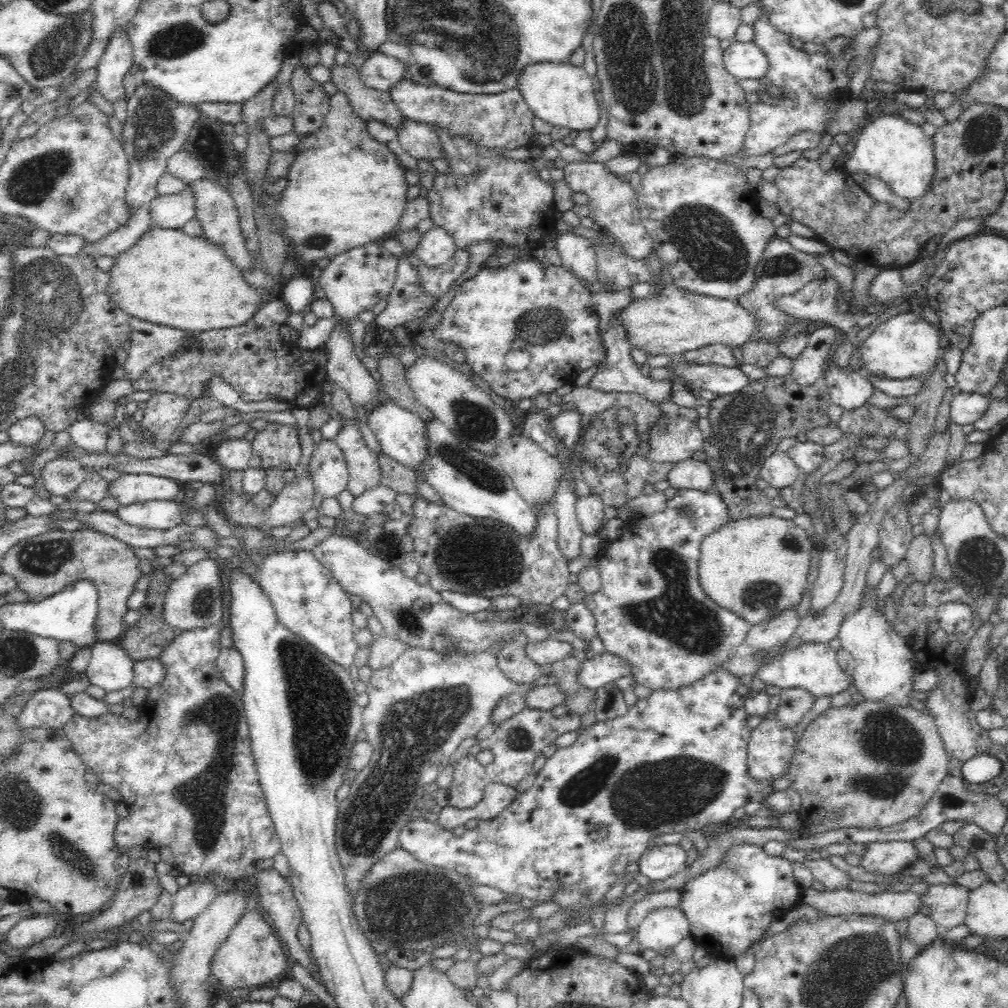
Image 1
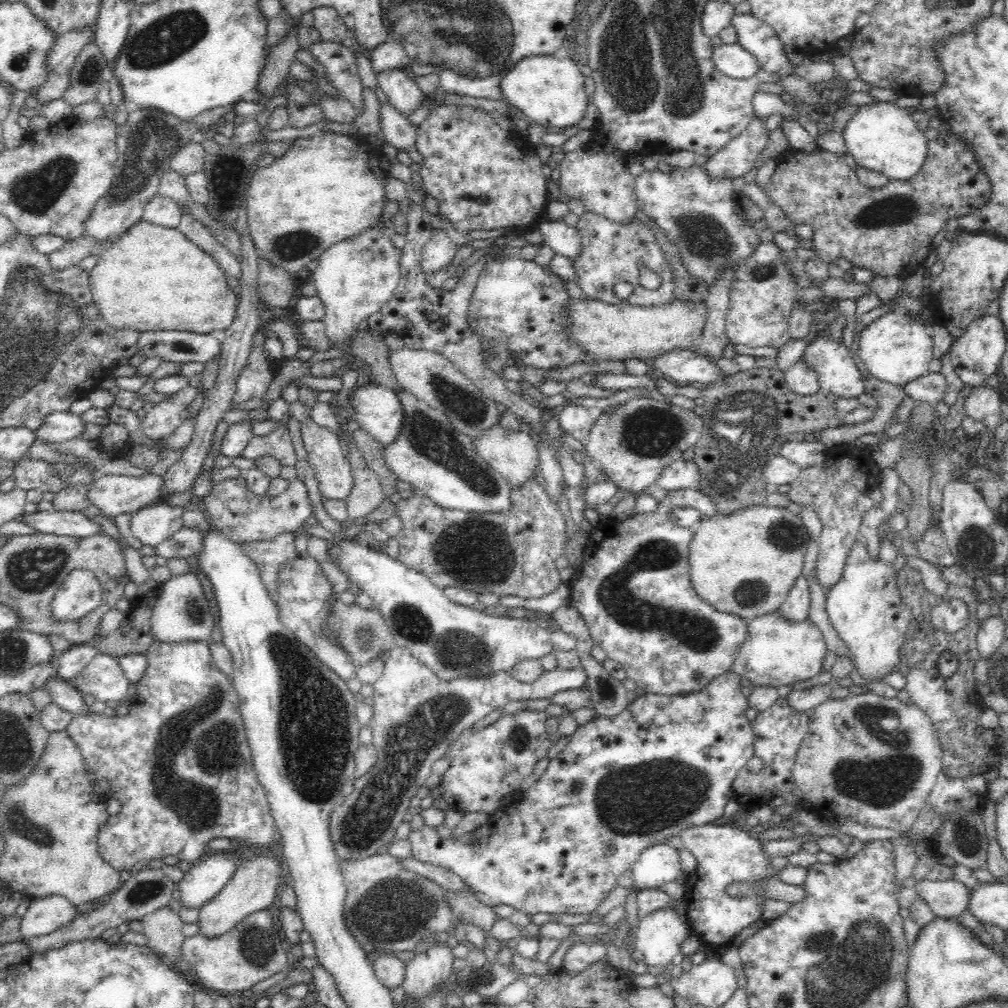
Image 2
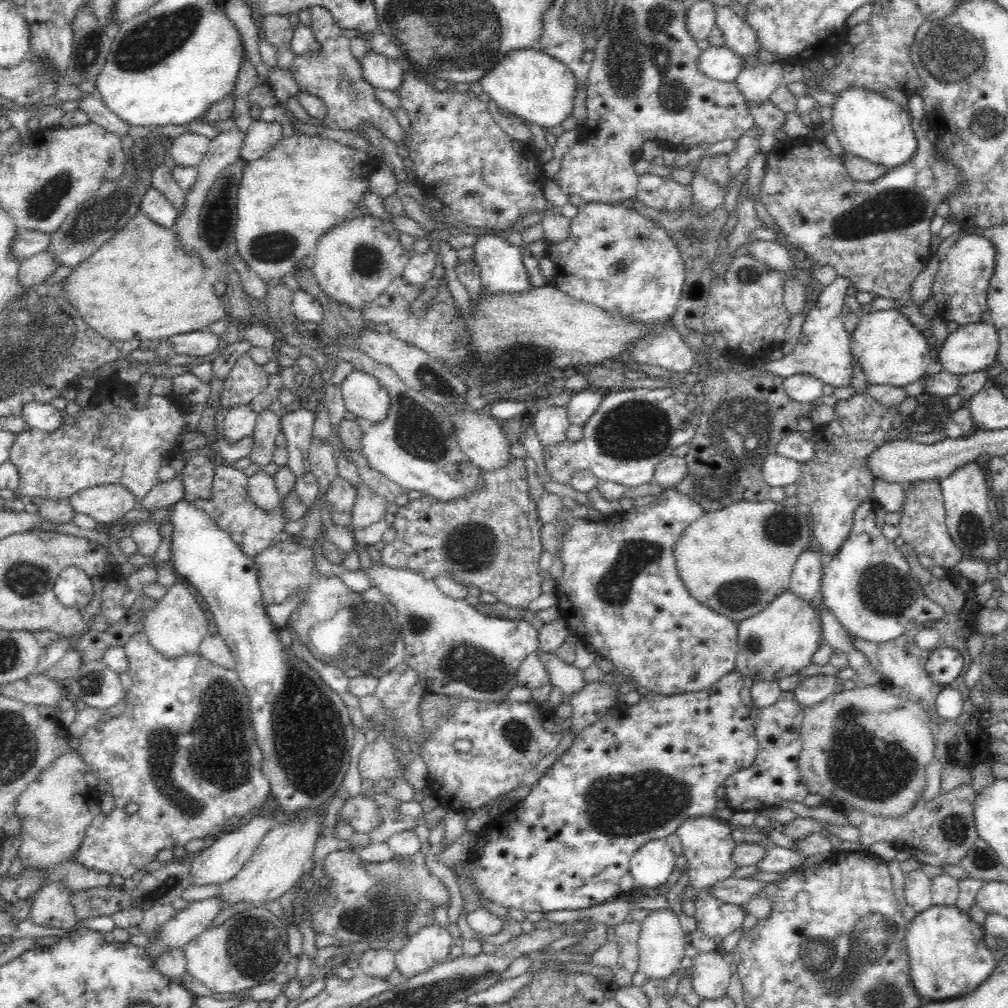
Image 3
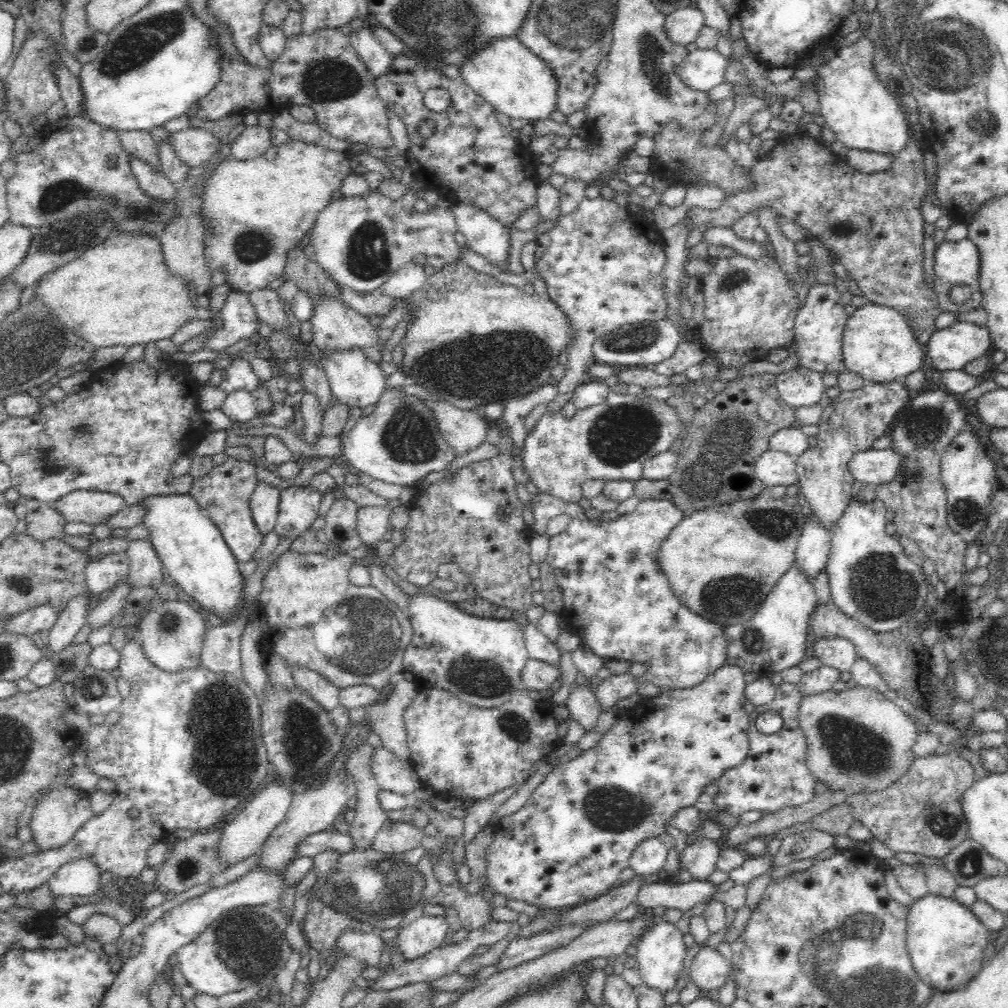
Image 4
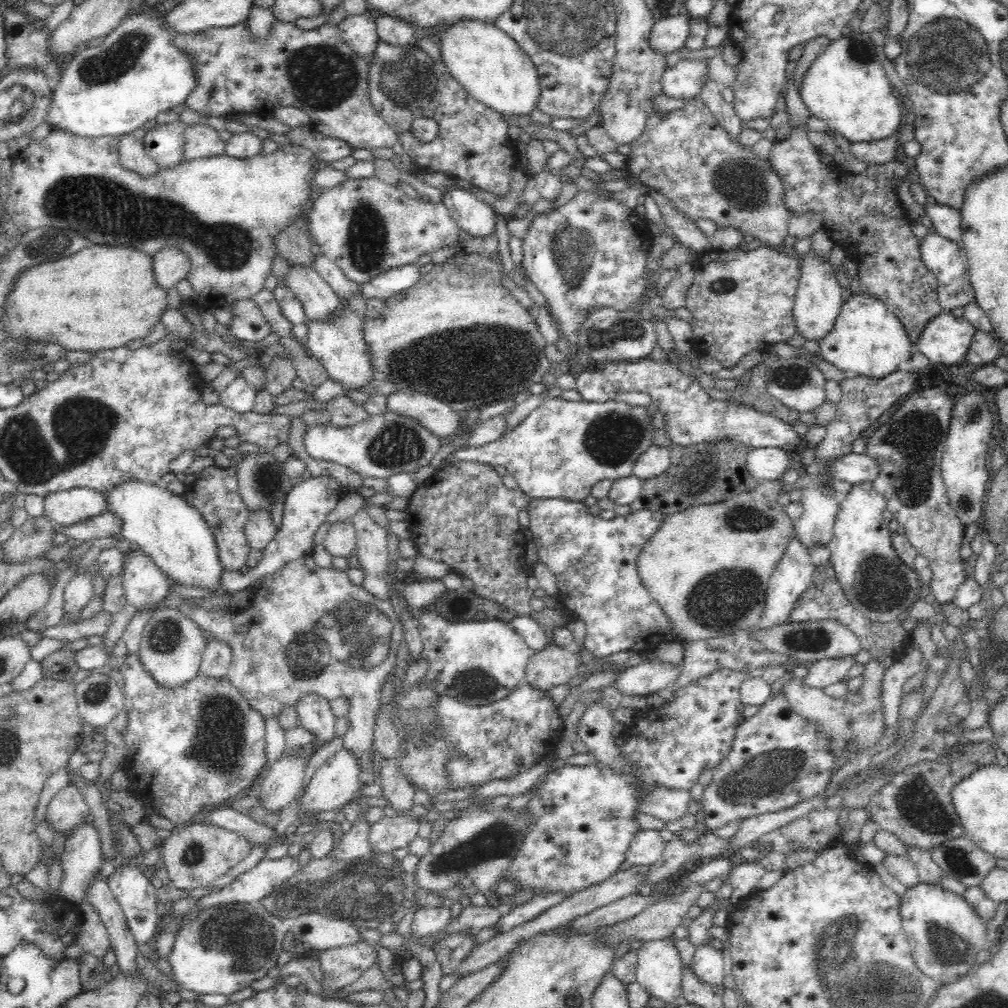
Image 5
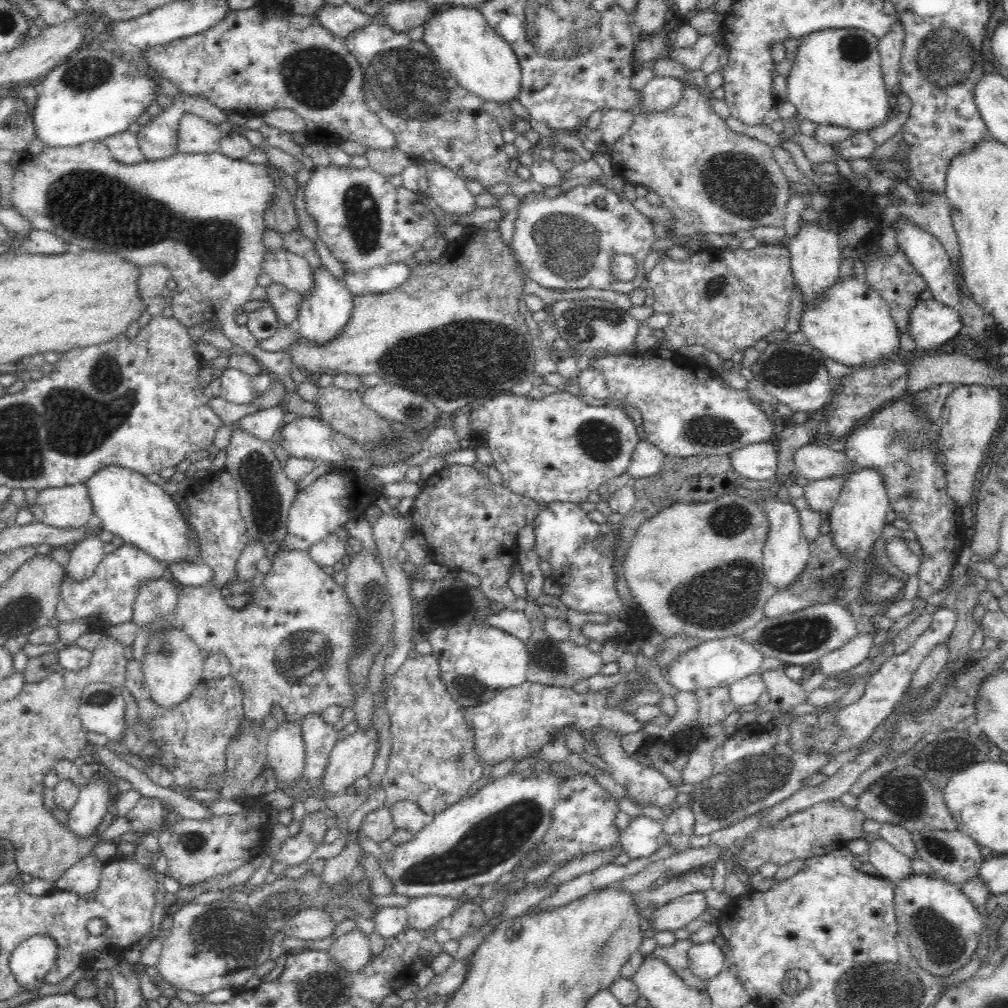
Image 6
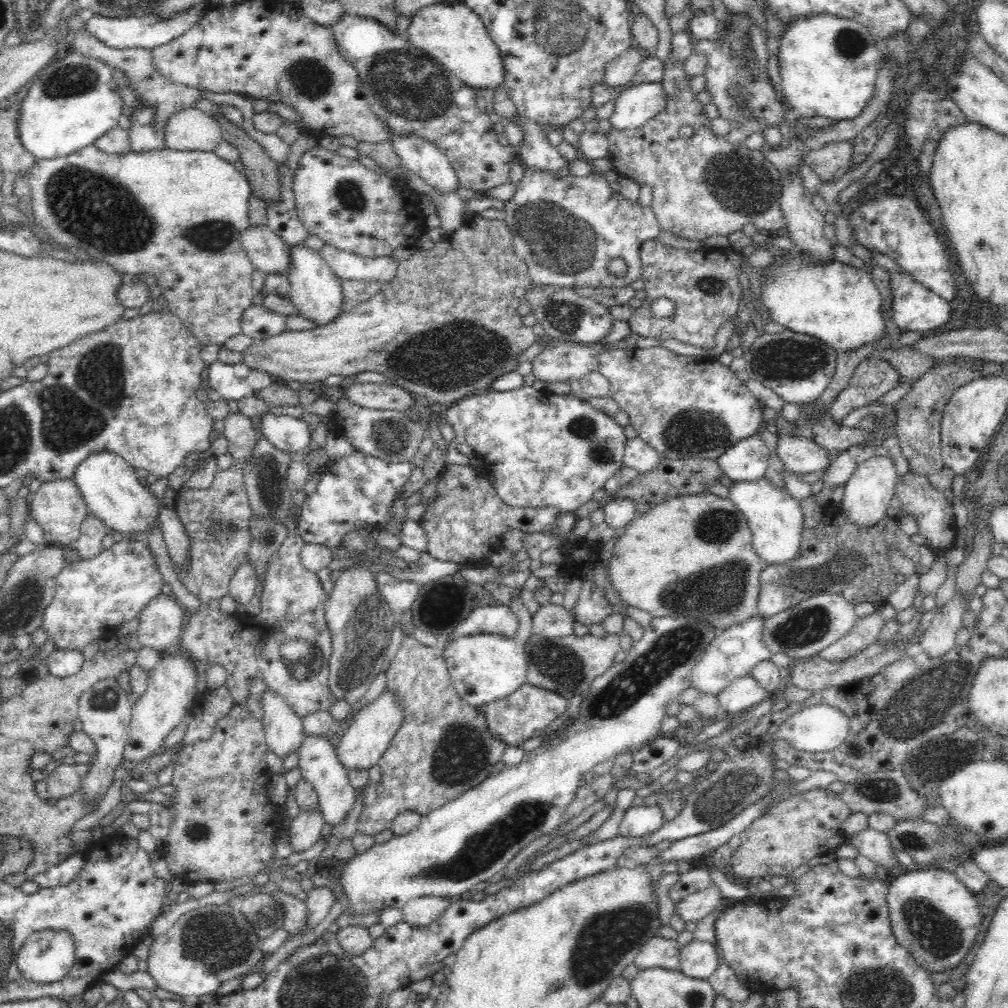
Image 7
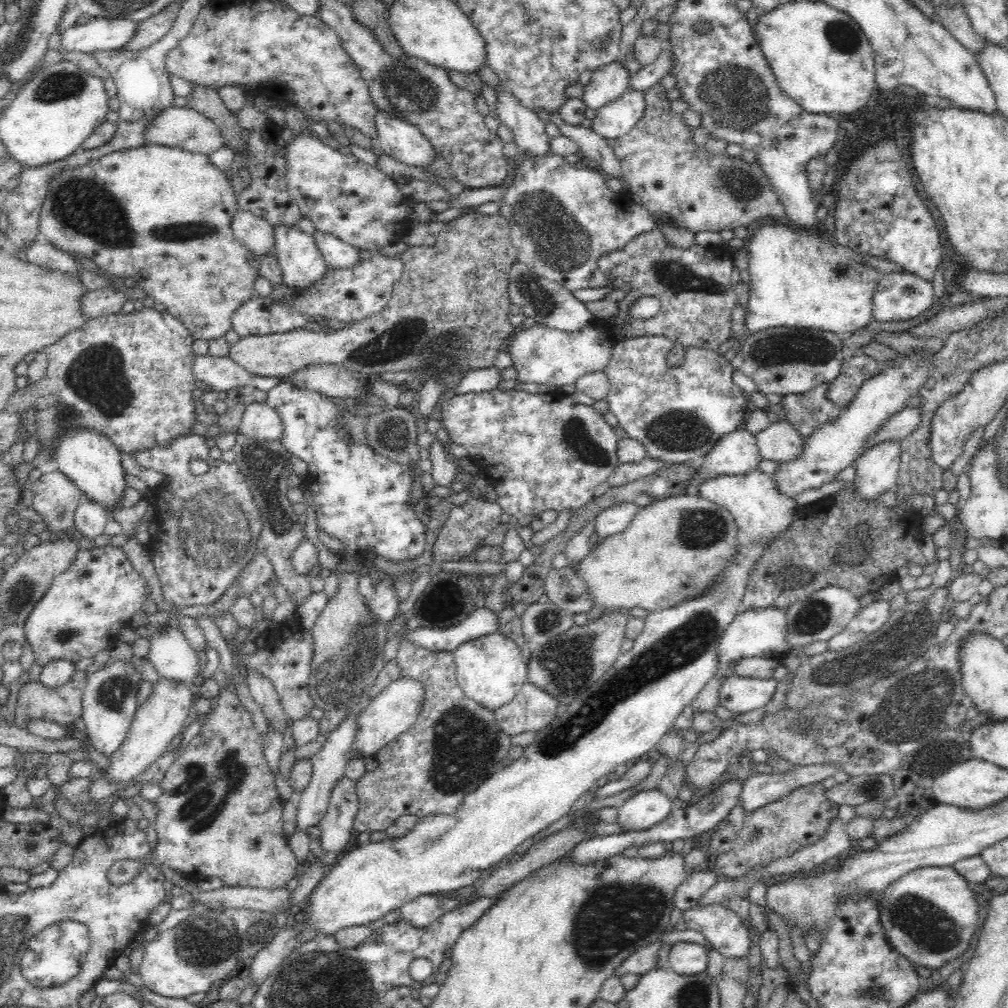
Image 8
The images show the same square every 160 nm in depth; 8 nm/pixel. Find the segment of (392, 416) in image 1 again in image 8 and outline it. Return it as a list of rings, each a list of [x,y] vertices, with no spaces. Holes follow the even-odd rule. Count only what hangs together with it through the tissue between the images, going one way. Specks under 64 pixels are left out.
[[[272,224],[274,253],[282,270],[283,284],[305,292],[318,283],[327,270],[313,236],[289,224]]]

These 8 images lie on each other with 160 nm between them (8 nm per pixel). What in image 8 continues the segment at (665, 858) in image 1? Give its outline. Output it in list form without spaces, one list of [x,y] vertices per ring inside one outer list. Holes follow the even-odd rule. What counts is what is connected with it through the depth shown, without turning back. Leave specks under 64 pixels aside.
[[[658,786],[642,790],[620,806],[617,824],[625,831],[647,830],[663,822],[674,808],[674,800],[662,793]]]

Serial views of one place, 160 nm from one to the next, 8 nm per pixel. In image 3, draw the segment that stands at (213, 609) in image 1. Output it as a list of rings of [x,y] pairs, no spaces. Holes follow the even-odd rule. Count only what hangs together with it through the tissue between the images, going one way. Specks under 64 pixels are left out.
[[[174,583],[167,590],[167,594],[145,613],[143,631],[152,648],[164,658],[194,654],[199,649],[202,638],[210,633],[208,620],[192,595],[188,583]]]

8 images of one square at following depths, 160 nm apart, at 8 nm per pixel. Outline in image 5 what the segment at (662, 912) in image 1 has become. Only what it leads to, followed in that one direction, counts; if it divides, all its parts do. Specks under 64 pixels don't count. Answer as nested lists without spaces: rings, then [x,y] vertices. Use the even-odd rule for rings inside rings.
[[[673,936],[645,941],[637,950],[635,970],[635,981],[646,990],[648,996],[659,998],[666,1005],[683,996],[680,985],[683,963],[672,940]]]

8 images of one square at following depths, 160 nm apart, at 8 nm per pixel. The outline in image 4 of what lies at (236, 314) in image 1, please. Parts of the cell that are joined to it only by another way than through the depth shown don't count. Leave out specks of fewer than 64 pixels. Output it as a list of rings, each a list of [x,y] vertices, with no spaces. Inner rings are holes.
[[[118,233],[116,240],[109,239],[94,248],[87,248],[78,258],[58,267],[56,271],[44,274],[36,282],[32,299],[40,300],[67,330],[91,346],[101,348],[122,345],[129,348],[170,339],[184,322],[191,319],[211,320],[214,312],[208,308],[196,308],[192,303],[197,297],[198,295],[188,296],[184,278],[173,276],[168,271],[158,236]]]

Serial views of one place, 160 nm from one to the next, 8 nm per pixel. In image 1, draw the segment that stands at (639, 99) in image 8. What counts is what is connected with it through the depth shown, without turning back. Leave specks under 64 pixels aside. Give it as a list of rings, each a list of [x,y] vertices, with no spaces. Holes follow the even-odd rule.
[[[733,41],[723,50],[725,70],[737,79],[760,79],[768,71],[768,59],[764,51],[750,42]]]

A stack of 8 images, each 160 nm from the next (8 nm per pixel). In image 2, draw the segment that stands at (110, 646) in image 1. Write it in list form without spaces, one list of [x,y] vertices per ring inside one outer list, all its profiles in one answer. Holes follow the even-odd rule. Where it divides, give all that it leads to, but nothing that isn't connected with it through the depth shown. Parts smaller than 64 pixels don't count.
[[[96,653],[92,662],[70,683],[82,694],[92,695],[95,700],[106,703],[126,698],[129,680],[120,669],[117,657]]]

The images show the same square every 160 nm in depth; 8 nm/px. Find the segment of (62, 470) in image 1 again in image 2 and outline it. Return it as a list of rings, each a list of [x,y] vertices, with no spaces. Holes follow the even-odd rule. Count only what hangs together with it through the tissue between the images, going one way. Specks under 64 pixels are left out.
[[[23,457],[17,459],[12,467],[10,475],[14,481],[14,488],[23,491],[36,488],[41,491],[50,490],[50,492],[58,492],[64,488],[62,479],[54,475],[54,471],[50,469],[50,465],[42,459],[29,459]]]

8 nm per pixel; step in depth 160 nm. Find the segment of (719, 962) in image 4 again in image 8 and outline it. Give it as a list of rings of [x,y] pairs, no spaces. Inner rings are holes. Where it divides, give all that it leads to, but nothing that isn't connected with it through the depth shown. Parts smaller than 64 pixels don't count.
[[[677,942],[670,947],[666,965],[666,968],[678,974],[700,974],[706,971],[708,955],[703,945],[694,942]]]

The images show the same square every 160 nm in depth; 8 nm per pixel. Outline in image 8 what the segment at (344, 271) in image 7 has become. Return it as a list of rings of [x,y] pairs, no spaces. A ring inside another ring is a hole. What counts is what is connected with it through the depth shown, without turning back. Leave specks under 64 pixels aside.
[[[314,230],[312,236],[328,267],[351,268],[360,261],[357,248],[337,236],[321,230]]]

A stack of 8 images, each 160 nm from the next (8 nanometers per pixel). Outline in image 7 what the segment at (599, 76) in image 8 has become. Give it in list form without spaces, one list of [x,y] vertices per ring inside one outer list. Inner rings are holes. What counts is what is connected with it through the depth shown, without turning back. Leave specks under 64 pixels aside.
[[[631,46],[607,65],[600,83],[608,89],[622,90],[632,82],[632,77],[637,73],[643,58],[646,57],[648,57],[646,51]]]

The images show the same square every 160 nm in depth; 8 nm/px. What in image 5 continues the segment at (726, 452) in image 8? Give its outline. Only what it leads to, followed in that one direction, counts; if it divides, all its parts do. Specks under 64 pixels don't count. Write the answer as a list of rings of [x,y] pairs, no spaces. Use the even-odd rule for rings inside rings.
[[[776,446],[750,448],[746,456],[746,466],[750,474],[763,481],[774,481],[788,469],[788,455]]]

